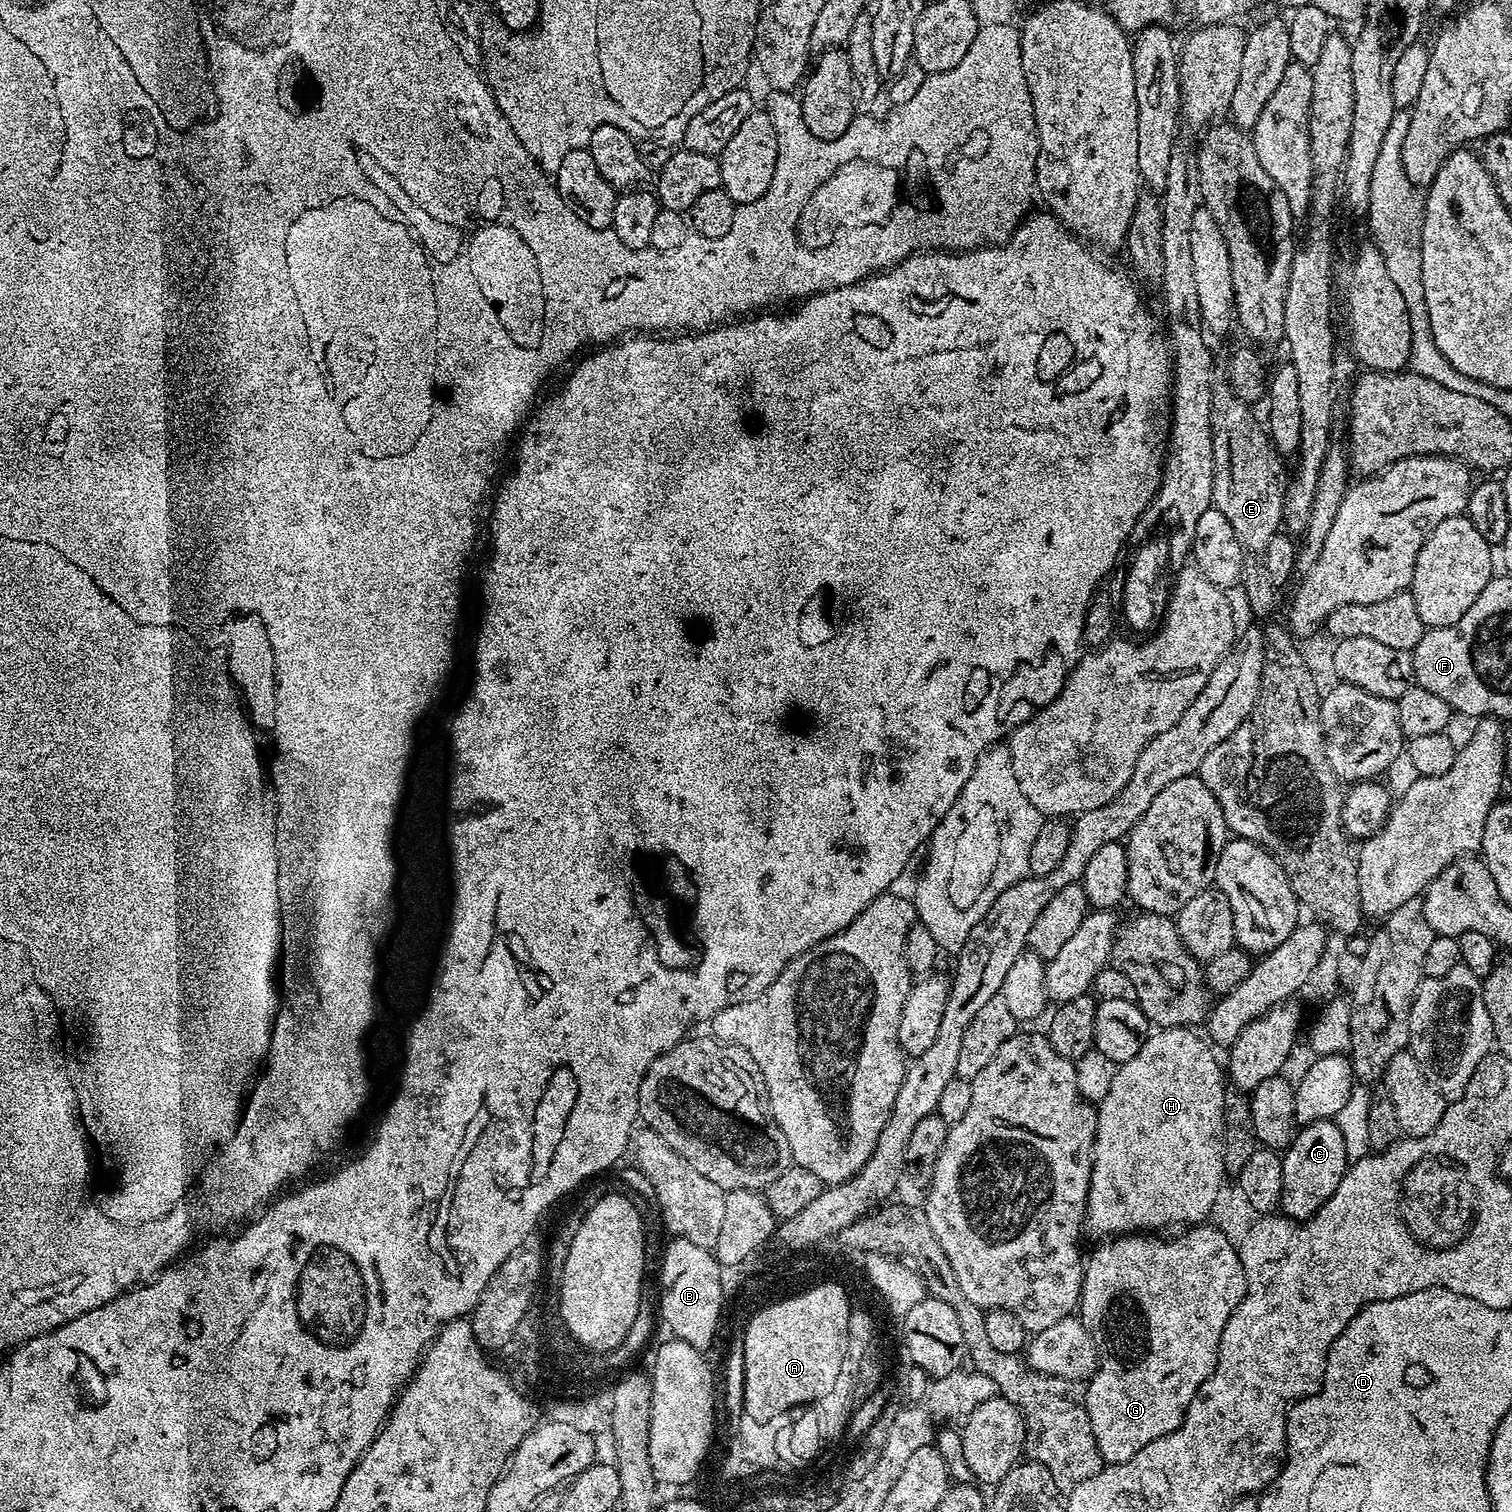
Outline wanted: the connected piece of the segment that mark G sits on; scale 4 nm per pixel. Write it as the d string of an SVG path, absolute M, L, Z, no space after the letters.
M1208 1222L1189 1227L1181 1232L1184 1232L1181 1236L1172 1236L1169 1240L1163 1240L1160 1237L1163 1235L1160 1234L1125 1234L1105 1239L1103 1242L1097 1243L1100 1245L1093 1250L1092 1257L1087 1257L1084 1266L1084 1281L1080 1287L1078 1317L1092 1338L1097 1342L1102 1342L1102 1355L1099 1357L1096 1372L1086 1384L1088 1389L1086 1410L1090 1414L1090 1426L1094 1430L1096 1445L1105 1465L1126 1462L1130 1458L1134 1458L1134 1454L1138 1450L1142 1450L1142 1446L1178 1430L1178 1426L1184 1421L1184 1415L1194 1398L1194 1394L1198 1394L1202 1382L1206 1382L1206 1378L1210 1378L1210 1374L1216 1369L1222 1330L1226 1326L1230 1314L1234 1314L1234 1310L1246 1294L1246 1274L1235 1243L1229 1241L1221 1230Z

